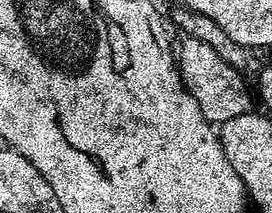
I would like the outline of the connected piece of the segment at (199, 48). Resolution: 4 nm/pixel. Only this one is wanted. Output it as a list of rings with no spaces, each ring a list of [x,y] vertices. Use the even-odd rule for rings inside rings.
[[[185,36],[178,49],[178,68],[184,89],[198,105],[204,118],[210,123],[222,123],[234,115],[242,115],[253,108],[254,93],[244,82],[245,74],[224,62],[211,45]]]

